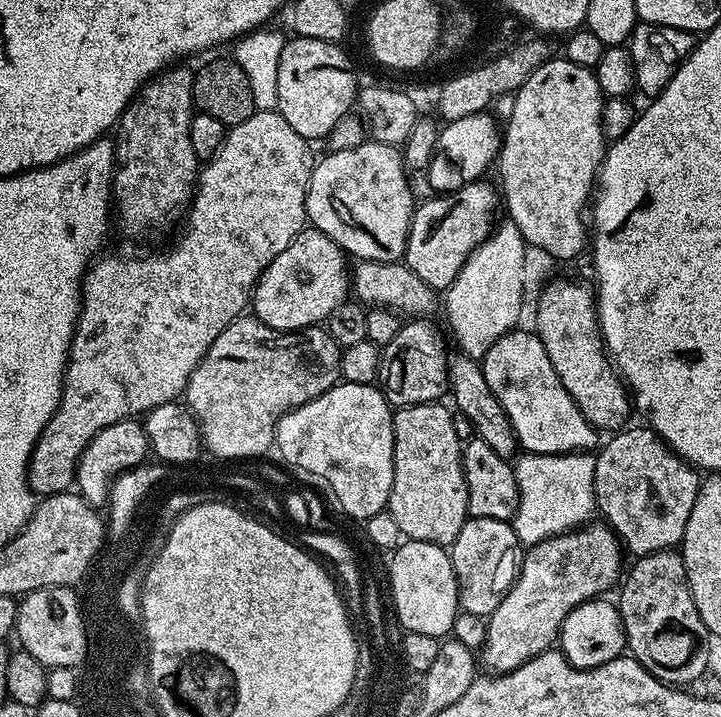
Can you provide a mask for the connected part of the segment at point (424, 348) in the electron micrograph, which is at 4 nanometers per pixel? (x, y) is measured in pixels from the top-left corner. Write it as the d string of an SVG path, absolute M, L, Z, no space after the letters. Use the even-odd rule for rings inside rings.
M412 318L401 323L398 334L383 345L380 354L378 387L389 405L408 408L412 404L435 404L449 391L448 366L450 351L444 345L444 336L428 318Z

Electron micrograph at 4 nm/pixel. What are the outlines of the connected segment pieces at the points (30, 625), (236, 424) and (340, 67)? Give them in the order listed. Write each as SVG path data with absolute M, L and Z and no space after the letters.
M71 587L39 588L27 593L18 604L15 635L24 643L21 644L23 651L34 654L49 670L73 664L84 652L85 637L78 622L80 616L76 616L76 607L81 601L72 592L75 591Z
M247 318L235 320L230 326L226 326L226 330L222 330L222 334L218 334L218 338L214 338L210 350L204 355L202 362L194 370L194 374L190 374L190 378L188 379L186 407L188 411L196 417L196 422L200 425L200 439L206 438L208 444L211 444L211 447L216 449L216 452L223 453L226 456L237 455L241 459L243 454L252 452L259 452L261 456L264 456L265 453L273 447L275 430L282 417L290 410L294 410L298 406L302 406L314 398L318 398L325 390L332 388L341 379L341 351L340 345L334 342L334 338L328 336L327 327L324 326L300 328L297 332L279 332L270 326L266 326L261 320L255 318L249 318L249 320L247 320Z
M302 36L292 38L285 41L279 55L276 110L304 139L322 140L355 103L358 83L354 66L337 43Z

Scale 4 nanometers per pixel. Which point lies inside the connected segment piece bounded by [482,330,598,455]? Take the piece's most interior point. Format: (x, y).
(546, 421)

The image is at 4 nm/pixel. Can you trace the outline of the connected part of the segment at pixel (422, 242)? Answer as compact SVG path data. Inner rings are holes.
M484 183L467 184L457 192L433 195L433 200L426 201L421 208L419 205L413 211L403 263L407 264L410 270L414 270L414 274L418 274L418 278L422 278L422 282L426 282L431 288L447 290L454 278L458 278L472 251L492 235L497 223L498 192Z

